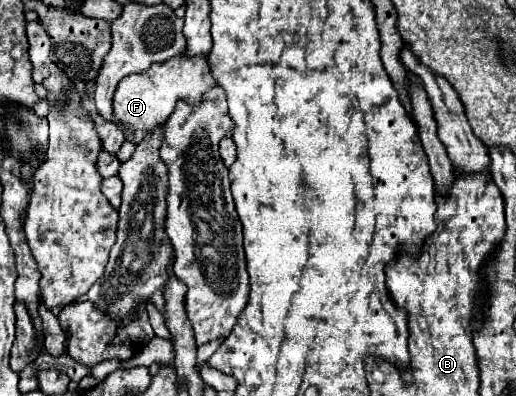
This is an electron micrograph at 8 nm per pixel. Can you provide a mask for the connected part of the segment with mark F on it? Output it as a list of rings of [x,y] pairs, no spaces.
[[[175,55],[167,63],[153,63],[149,71],[125,77],[113,95],[113,117],[119,121],[119,129],[133,143],[139,143],[149,129],[165,123],[173,113],[178,100],[199,103],[203,91],[215,85],[215,77],[207,67],[207,57],[189,59],[187,55]]]

